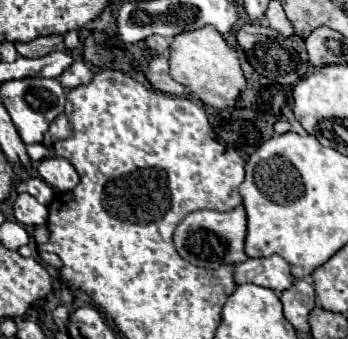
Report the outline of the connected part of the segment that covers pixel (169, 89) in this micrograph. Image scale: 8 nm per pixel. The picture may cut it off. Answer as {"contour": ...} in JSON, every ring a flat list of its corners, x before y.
{"contour":[[158,56,158,58,152,58,152,60,150,60,146,76,148,76,150,84,152,84,156,90,164,92,164,94,180,96,180,94,184,94,184,92,186,92,186,88,184,88,184,86,180,86,178,82,174,82,174,80,172,80,172,76,168,74,168,60,166,60,166,58,162,58,162,56]]}

